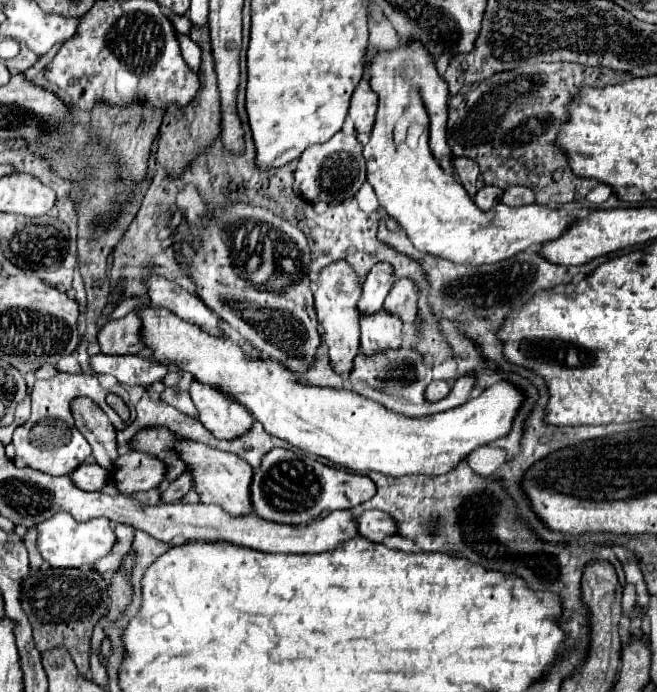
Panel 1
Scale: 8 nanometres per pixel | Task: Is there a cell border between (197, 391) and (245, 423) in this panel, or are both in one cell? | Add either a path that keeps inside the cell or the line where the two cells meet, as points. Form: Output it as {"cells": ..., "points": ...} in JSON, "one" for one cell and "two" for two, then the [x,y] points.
{"cells":"one","points":[[222,416],[224,428]]}

